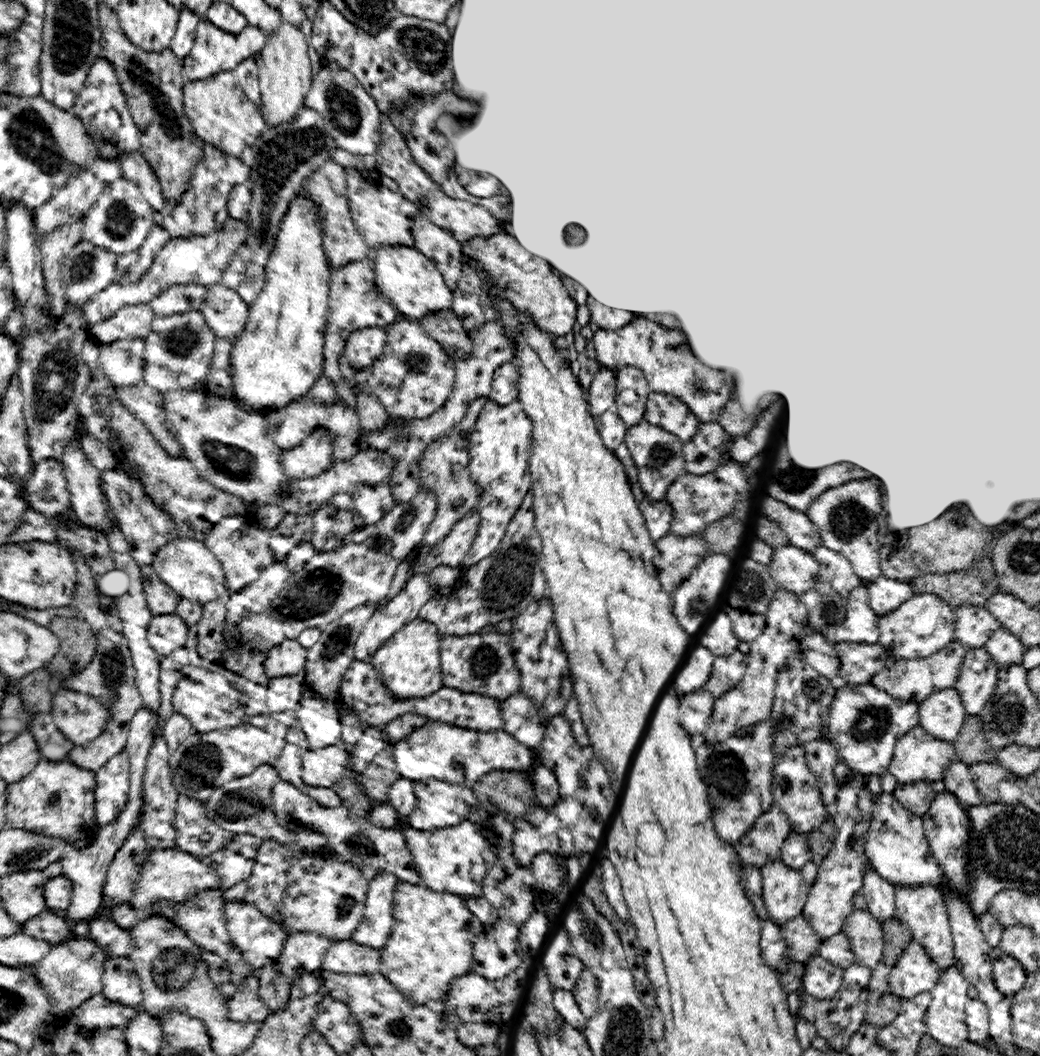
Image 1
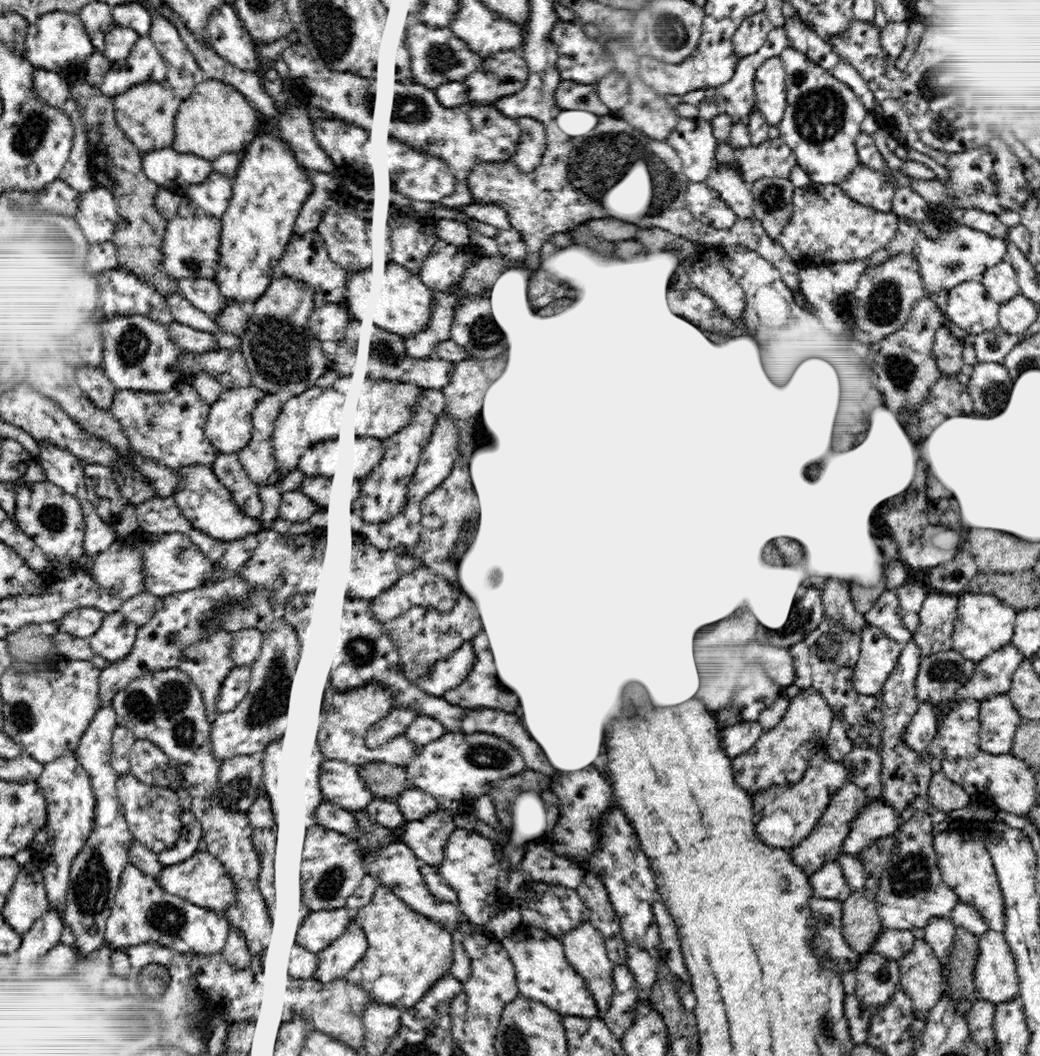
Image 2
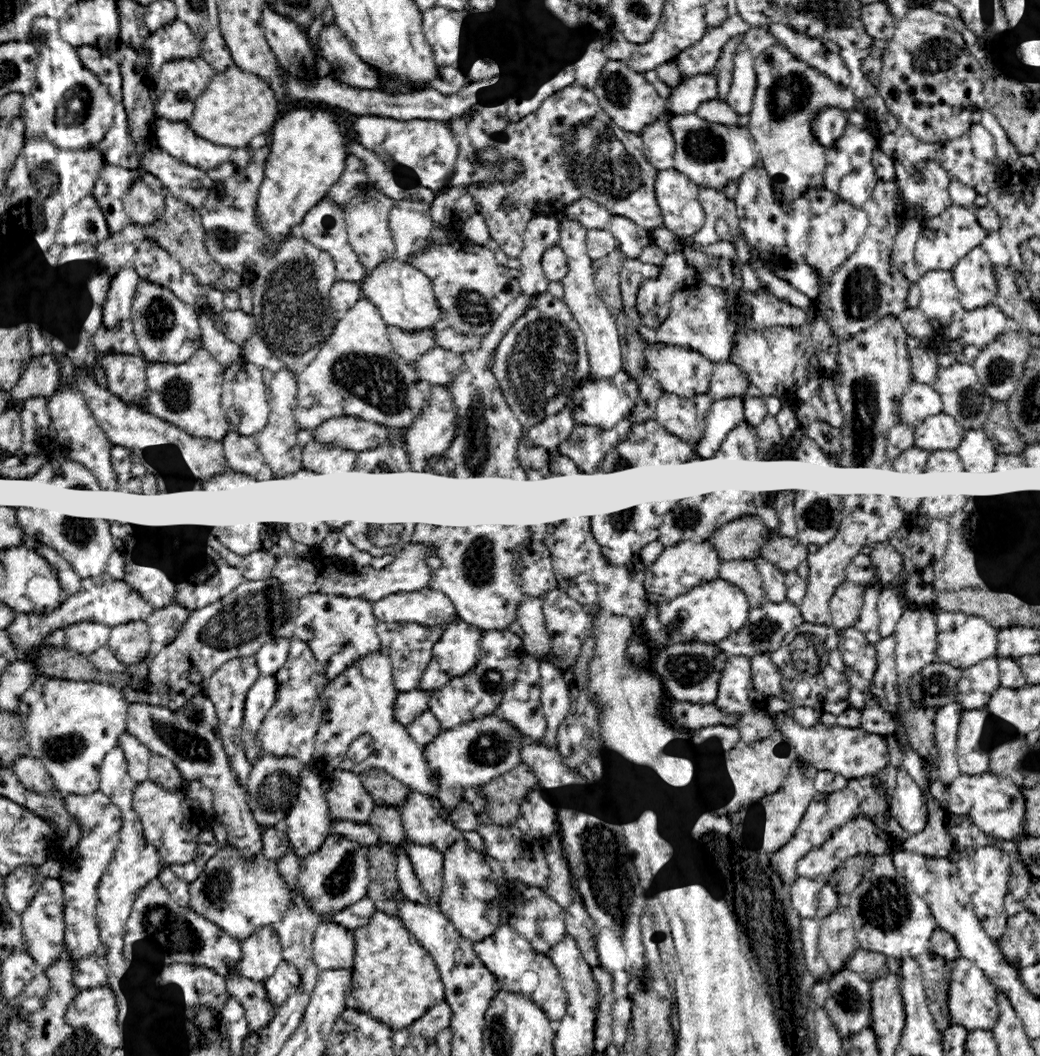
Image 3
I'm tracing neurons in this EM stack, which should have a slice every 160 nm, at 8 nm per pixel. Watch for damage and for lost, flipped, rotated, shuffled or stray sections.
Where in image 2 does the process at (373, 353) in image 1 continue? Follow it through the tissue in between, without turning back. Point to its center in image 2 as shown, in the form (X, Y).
(330, 321)

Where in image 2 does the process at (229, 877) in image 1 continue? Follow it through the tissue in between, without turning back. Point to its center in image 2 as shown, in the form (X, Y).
(188, 844)

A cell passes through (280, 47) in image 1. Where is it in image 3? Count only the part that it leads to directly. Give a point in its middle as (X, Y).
(237, 106)

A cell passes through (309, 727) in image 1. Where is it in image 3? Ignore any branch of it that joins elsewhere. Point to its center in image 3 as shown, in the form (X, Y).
(309, 824)

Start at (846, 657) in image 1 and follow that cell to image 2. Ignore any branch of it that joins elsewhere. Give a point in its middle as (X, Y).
(940, 676)

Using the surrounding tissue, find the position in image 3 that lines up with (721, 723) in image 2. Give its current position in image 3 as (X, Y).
(703, 721)

